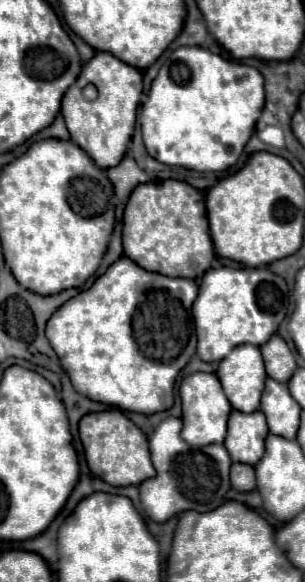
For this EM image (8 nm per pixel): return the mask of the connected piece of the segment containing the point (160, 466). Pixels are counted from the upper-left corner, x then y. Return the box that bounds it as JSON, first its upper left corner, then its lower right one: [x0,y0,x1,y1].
[138,417,232,523]

